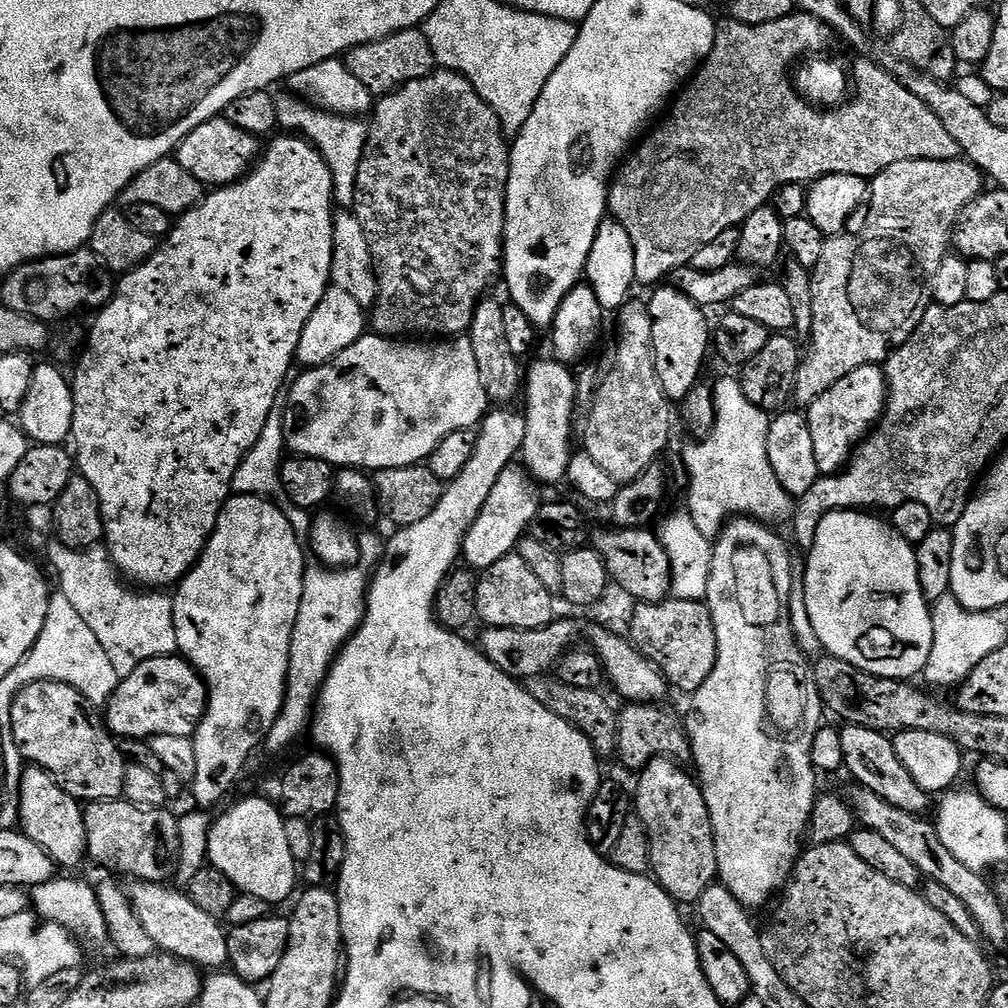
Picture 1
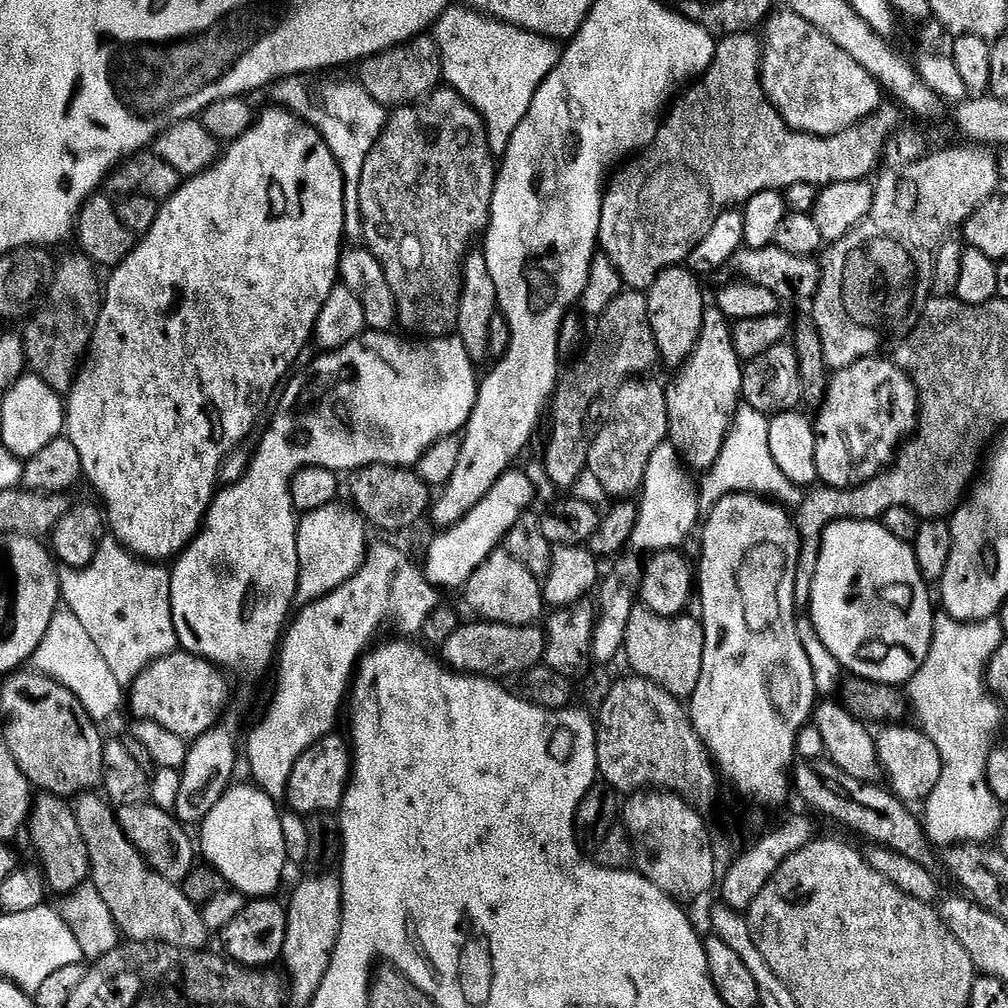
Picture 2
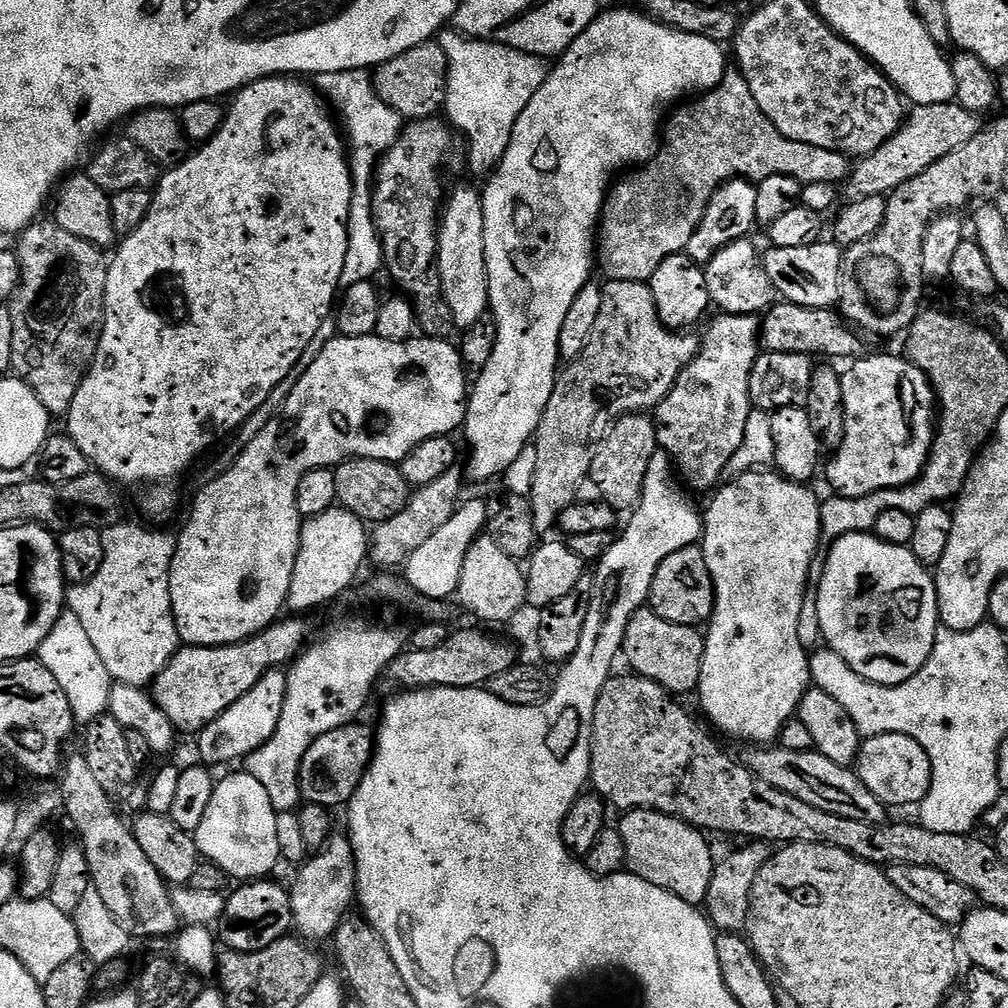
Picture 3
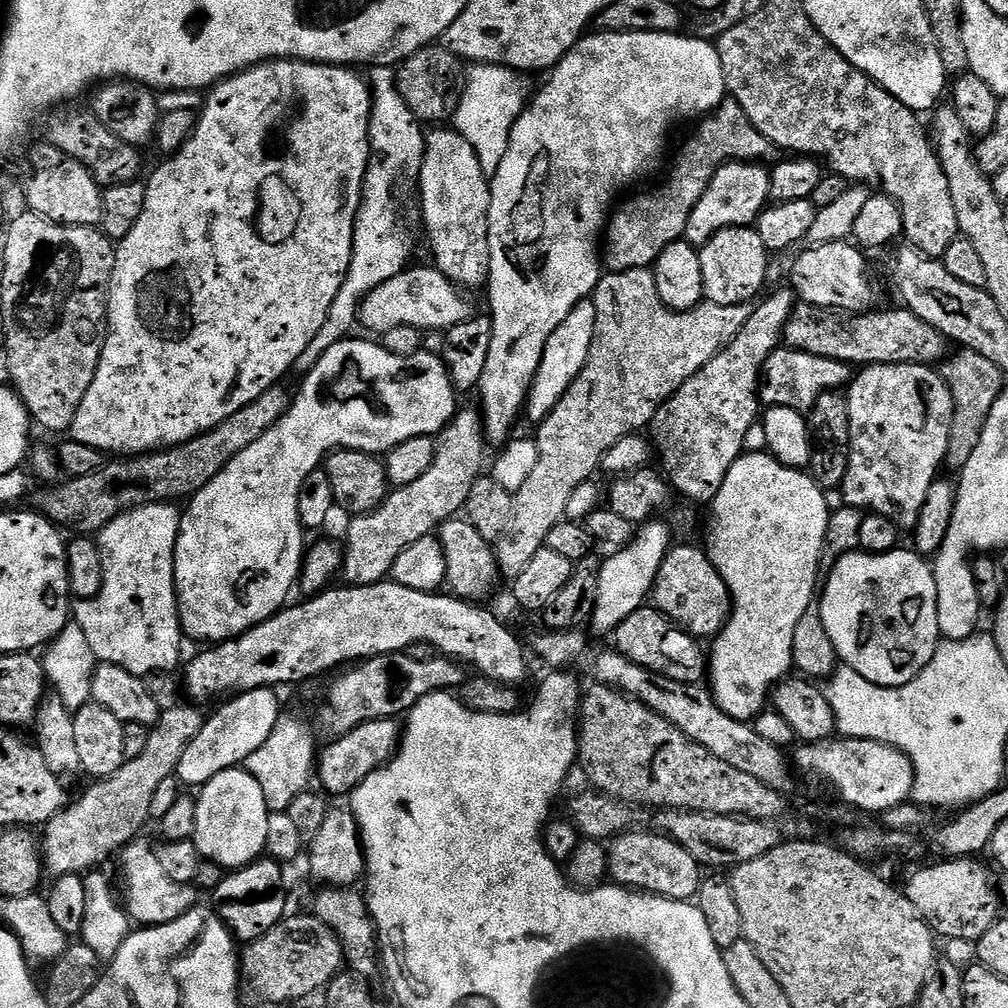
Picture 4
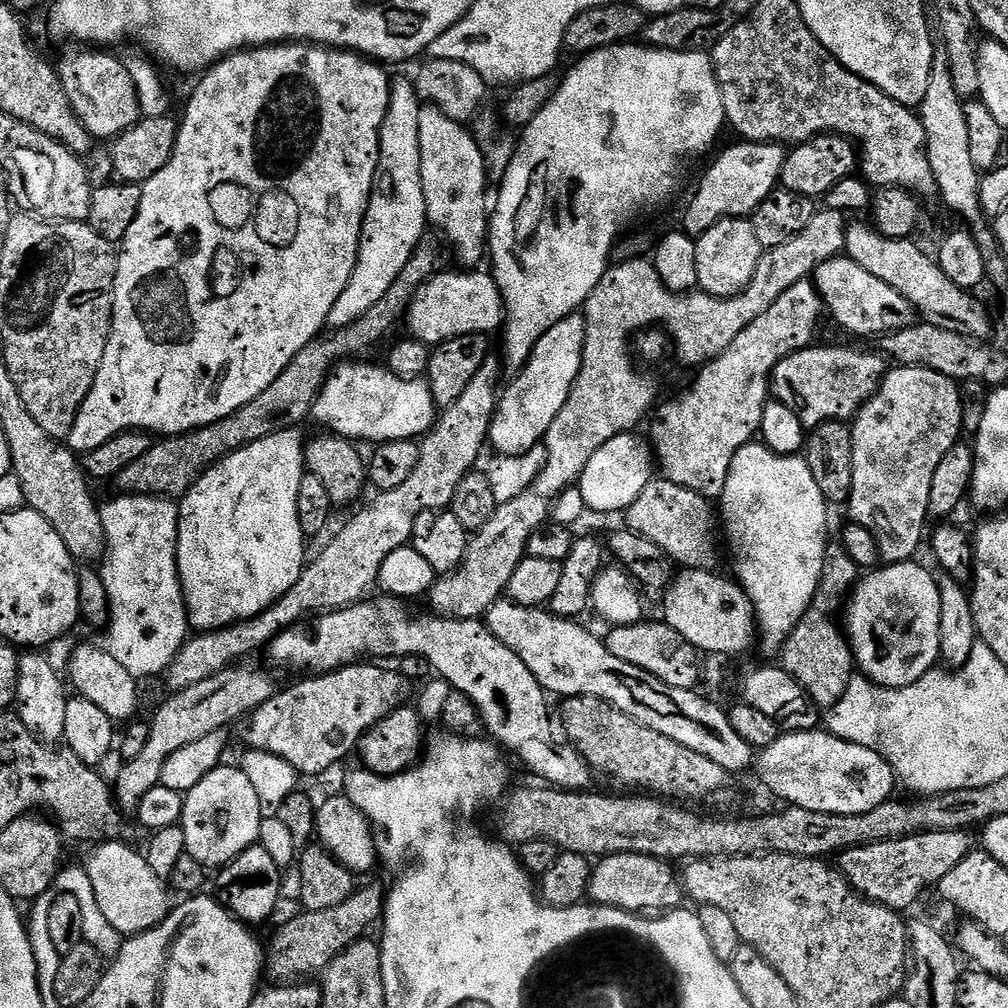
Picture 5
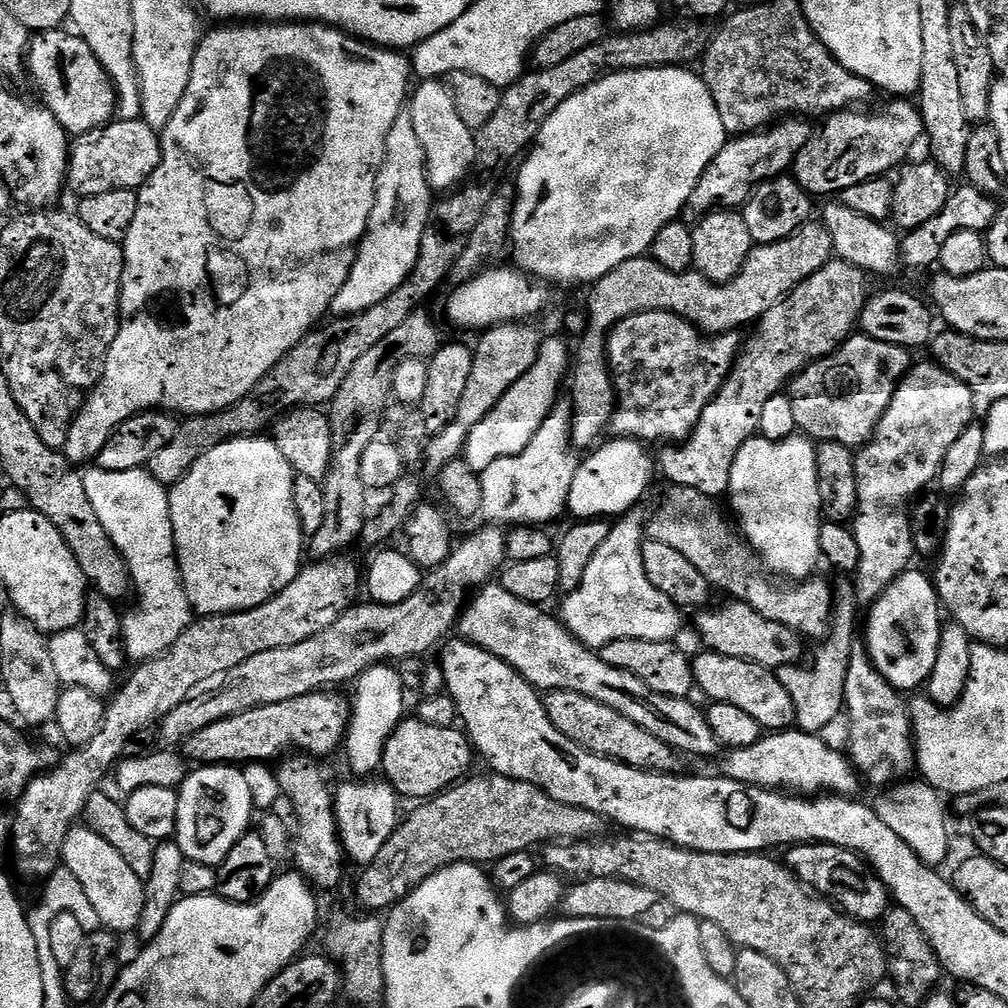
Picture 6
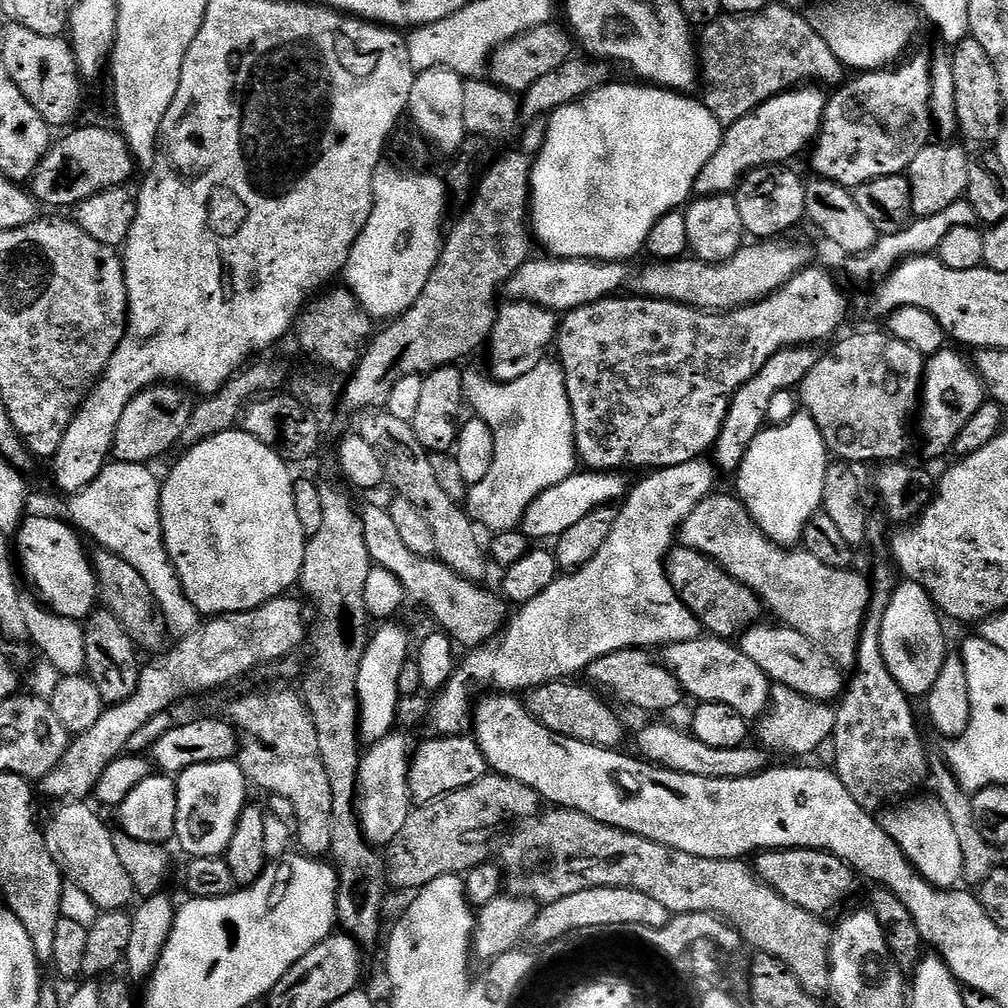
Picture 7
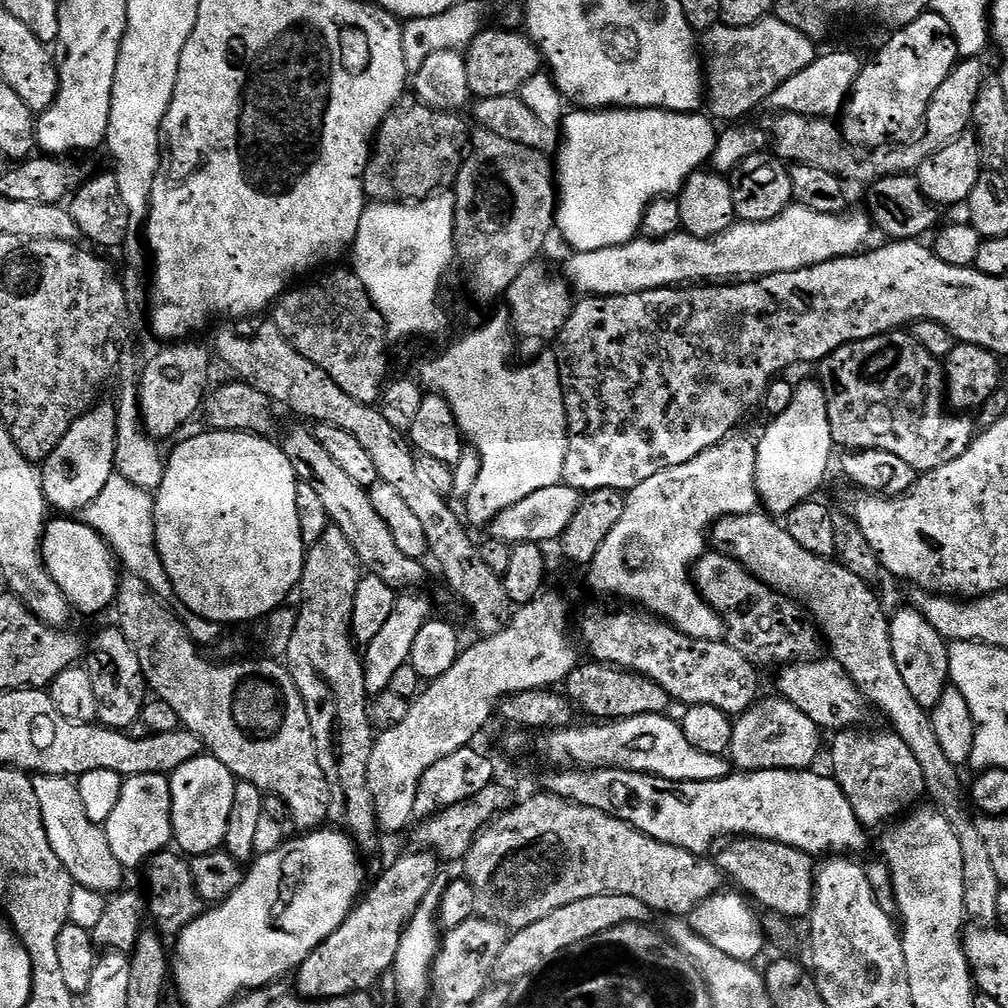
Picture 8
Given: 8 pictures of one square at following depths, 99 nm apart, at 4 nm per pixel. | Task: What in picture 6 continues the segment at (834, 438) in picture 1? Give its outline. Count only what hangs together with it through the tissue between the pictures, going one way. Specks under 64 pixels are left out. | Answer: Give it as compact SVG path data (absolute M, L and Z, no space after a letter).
M913 363L900 385L896 387L886 414L878 422L872 439L856 452L856 477L858 478L858 506L850 527L858 538L858 550L862 550L860 571L855 573L856 602L860 606L871 606L877 598L898 579L903 572L913 567L912 558L917 555L912 537L912 515L914 501L923 493L928 483L935 481L946 458L946 450L955 442L962 430L974 422L972 416L978 407L970 386L958 382L954 374L942 370L939 364Z

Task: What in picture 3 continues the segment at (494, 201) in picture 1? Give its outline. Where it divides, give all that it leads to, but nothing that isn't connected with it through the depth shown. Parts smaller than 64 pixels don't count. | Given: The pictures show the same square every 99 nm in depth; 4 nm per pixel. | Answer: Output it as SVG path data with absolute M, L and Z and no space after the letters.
M440 118L405 123L400 137L376 167L372 185L372 217L382 242L384 268L410 301L419 331L430 340L448 340L454 332L450 306L444 304L434 267L438 217L442 212L440 156L447 154L452 136L453 129Z

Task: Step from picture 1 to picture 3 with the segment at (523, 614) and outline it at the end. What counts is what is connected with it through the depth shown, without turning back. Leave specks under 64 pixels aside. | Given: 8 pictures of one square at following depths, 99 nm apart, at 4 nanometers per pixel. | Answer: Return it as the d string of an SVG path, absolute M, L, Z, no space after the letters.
M481 534L466 550L455 599L467 615L469 612L488 624L504 624L519 614L520 607L525 607L528 599L525 569L517 560L510 558L510 554L502 554L502 550L498 550L491 536Z

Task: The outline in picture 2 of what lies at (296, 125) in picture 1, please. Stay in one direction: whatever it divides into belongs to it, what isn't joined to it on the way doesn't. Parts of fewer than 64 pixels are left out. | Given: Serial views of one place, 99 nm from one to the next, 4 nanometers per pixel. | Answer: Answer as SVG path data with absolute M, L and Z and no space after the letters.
M316 74L299 76L283 76L278 78L267 89L271 103L278 108L293 112L300 120L307 122L314 130L322 134L326 146L335 154L338 166L344 172L344 235L349 241L356 242L363 237L362 214L358 186L362 182L362 166L366 166L366 158L370 150L374 150L374 142L382 134L390 112L383 108L364 87L355 79L324 80Z

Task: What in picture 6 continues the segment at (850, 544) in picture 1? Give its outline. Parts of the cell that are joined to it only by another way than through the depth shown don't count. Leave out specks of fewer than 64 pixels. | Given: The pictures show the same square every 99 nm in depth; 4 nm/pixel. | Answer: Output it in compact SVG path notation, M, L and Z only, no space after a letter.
M917 570L903 572L886 591L871 605L868 616L868 640L866 647L874 666L901 693L908 694L911 688L927 685L928 675L934 670L934 662L938 658L940 645L940 630L942 619L942 605L936 594L936 585Z

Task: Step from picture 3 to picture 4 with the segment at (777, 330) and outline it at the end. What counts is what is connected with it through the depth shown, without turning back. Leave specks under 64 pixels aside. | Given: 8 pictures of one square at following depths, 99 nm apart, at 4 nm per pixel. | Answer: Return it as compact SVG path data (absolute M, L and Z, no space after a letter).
M801 303L793 307L792 316L784 324L783 343L796 352L814 354L818 358L830 358L849 366L867 366L869 364L926 364L936 366L949 355L950 344L942 333L934 330L930 322L914 315L909 308L896 306L893 312L865 313L838 312L834 308L816 308L813 304Z

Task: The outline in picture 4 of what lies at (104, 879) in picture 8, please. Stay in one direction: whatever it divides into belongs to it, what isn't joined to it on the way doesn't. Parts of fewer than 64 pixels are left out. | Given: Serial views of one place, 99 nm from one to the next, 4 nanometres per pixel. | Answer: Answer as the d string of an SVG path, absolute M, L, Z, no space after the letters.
M143 840L133 841L131 844L129 844L127 847L125 847L121 851L121 854L120 854L120 859L122 858L122 884L124 886L124 896L123 896L123 892L122 892L122 898L124 901L124 906L125 906L125 909L126 909L129 917L135 923L136 923L136 921L138 922L137 925L145 926L145 927L152 927L154 925L169 924L170 922L175 920L175 918L180 918L182 916L182 914L186 914L192 908L197 907L197 904L199 903L198 895L200 895L200 892L199 892L199 889L196 888L195 885L171 881L171 879L169 877L167 877L167 873L163 872L163 867L159 864L155 849L153 847L148 848L147 844L142 841Z

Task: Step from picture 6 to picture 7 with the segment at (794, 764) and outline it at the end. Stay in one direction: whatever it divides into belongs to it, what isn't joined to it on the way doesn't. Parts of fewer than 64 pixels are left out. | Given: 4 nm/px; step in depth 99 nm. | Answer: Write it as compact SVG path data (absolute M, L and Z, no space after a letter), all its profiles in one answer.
M648 724L636 736L637 750L635 751L639 759L647 763L668 768L672 772L694 774L698 778L733 780L754 776L757 772L765 771L765 753L759 747L741 746L730 750L717 750L714 746L706 746L706 742L698 742L698 738L687 731L684 732L679 732L678 729L671 728L668 724Z

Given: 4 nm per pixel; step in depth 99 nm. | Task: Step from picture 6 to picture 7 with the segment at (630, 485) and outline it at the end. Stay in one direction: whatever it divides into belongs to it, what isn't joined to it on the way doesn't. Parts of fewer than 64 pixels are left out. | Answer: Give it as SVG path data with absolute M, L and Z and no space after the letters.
M580 470L567 476L562 482L558 482L558 486L550 486L550 490L546 490L538 498L534 498L534 502L530 502L526 514L519 522L519 531L532 542L558 538L581 518L586 518L590 510L601 508L604 504L612 504L616 499L619 501L626 492L624 480L620 476L623 475L591 470Z

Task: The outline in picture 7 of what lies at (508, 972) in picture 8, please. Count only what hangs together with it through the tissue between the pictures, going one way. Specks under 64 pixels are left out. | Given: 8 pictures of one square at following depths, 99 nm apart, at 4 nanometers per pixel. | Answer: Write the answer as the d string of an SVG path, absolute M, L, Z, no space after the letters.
M583 888L578 894L558 898L558 902L543 905L537 911L534 922L526 933L533 945L543 946L562 938L574 930L586 930L606 926L607 928L634 928L637 930L660 930L669 923L670 914L662 902L654 902L650 894L629 888Z

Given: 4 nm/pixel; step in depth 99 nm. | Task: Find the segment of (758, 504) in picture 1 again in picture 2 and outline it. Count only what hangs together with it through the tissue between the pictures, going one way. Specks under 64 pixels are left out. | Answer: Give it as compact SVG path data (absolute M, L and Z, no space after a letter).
M741 403L732 420L732 428L728 432L726 442L722 446L722 454L714 462L712 468L703 473L704 481L698 484L700 507L710 510L722 498L739 492L751 492L758 496L771 498L789 509L800 507L806 495L782 470L778 470L778 462L774 462L774 454L770 454L770 434L768 433L769 417L765 413L754 410L754 406Z

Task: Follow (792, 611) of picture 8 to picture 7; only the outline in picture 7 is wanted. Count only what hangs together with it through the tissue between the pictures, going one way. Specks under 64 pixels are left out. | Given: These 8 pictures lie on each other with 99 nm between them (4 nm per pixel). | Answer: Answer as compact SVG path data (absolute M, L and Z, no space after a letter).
M676 546L666 557L666 567L670 586L674 586L678 598L682 598L684 605L700 620L701 629L709 637L731 641L748 628L761 623L763 616L760 615L765 615L766 609L754 594L754 590L730 578L730 574L726 574L722 566L706 558L706 554Z

